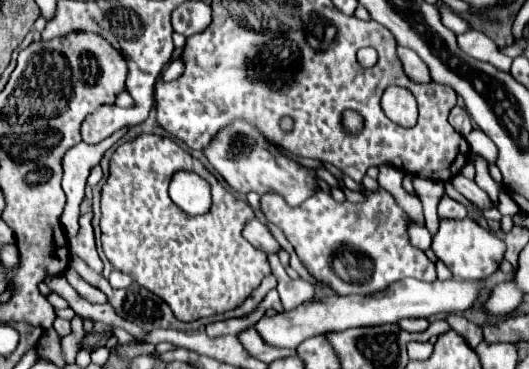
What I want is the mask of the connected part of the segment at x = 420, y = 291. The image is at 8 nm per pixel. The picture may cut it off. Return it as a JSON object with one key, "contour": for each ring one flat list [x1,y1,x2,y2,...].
{"contour":[[405,278,391,288,367,296,329,296,325,300,311,300,301,304,291,312,281,312,275,316,261,316,255,322,255,330,269,346,277,348,297,348,307,336,337,332,355,326,377,326,377,324,397,324,403,318,429,318,433,314,461,314,469,310,481,294,481,286,477,282,459,282,451,280,435,280,421,282,415,278]]}

